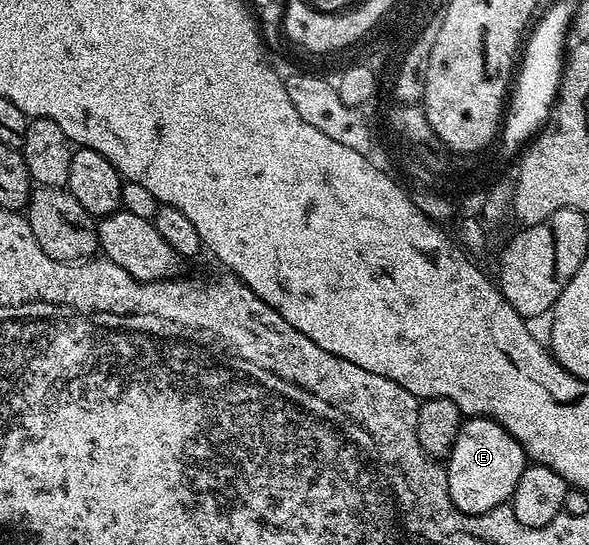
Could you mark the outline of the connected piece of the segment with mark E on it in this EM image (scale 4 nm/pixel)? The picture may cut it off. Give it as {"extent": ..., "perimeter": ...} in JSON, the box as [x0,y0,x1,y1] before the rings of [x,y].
{"extent":[445,416,529,514],"perimeter":[[[471,416],[460,425],[445,465],[449,496],[453,500],[453,504],[466,514],[484,514],[510,503],[511,493],[517,488],[517,480],[521,480],[521,472],[529,465],[529,459],[524,454],[521,444],[517,444],[515,437],[501,423],[496,422],[494,418]]]}

